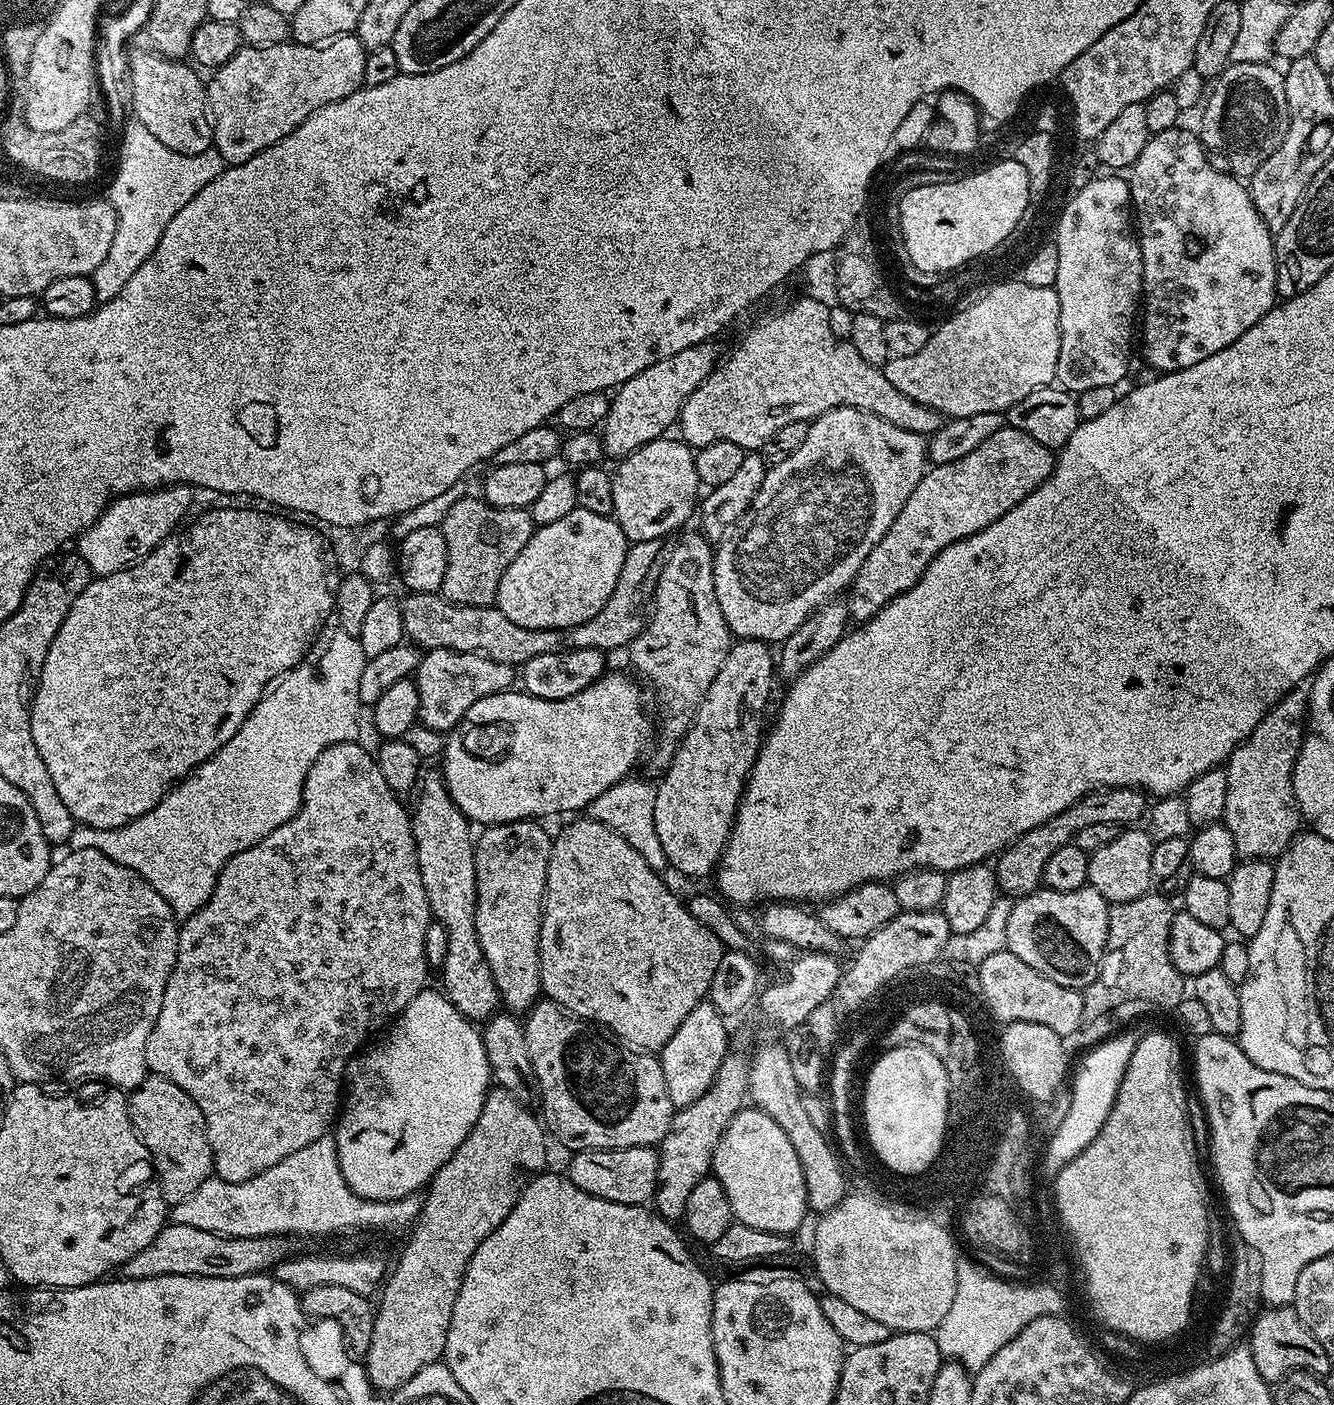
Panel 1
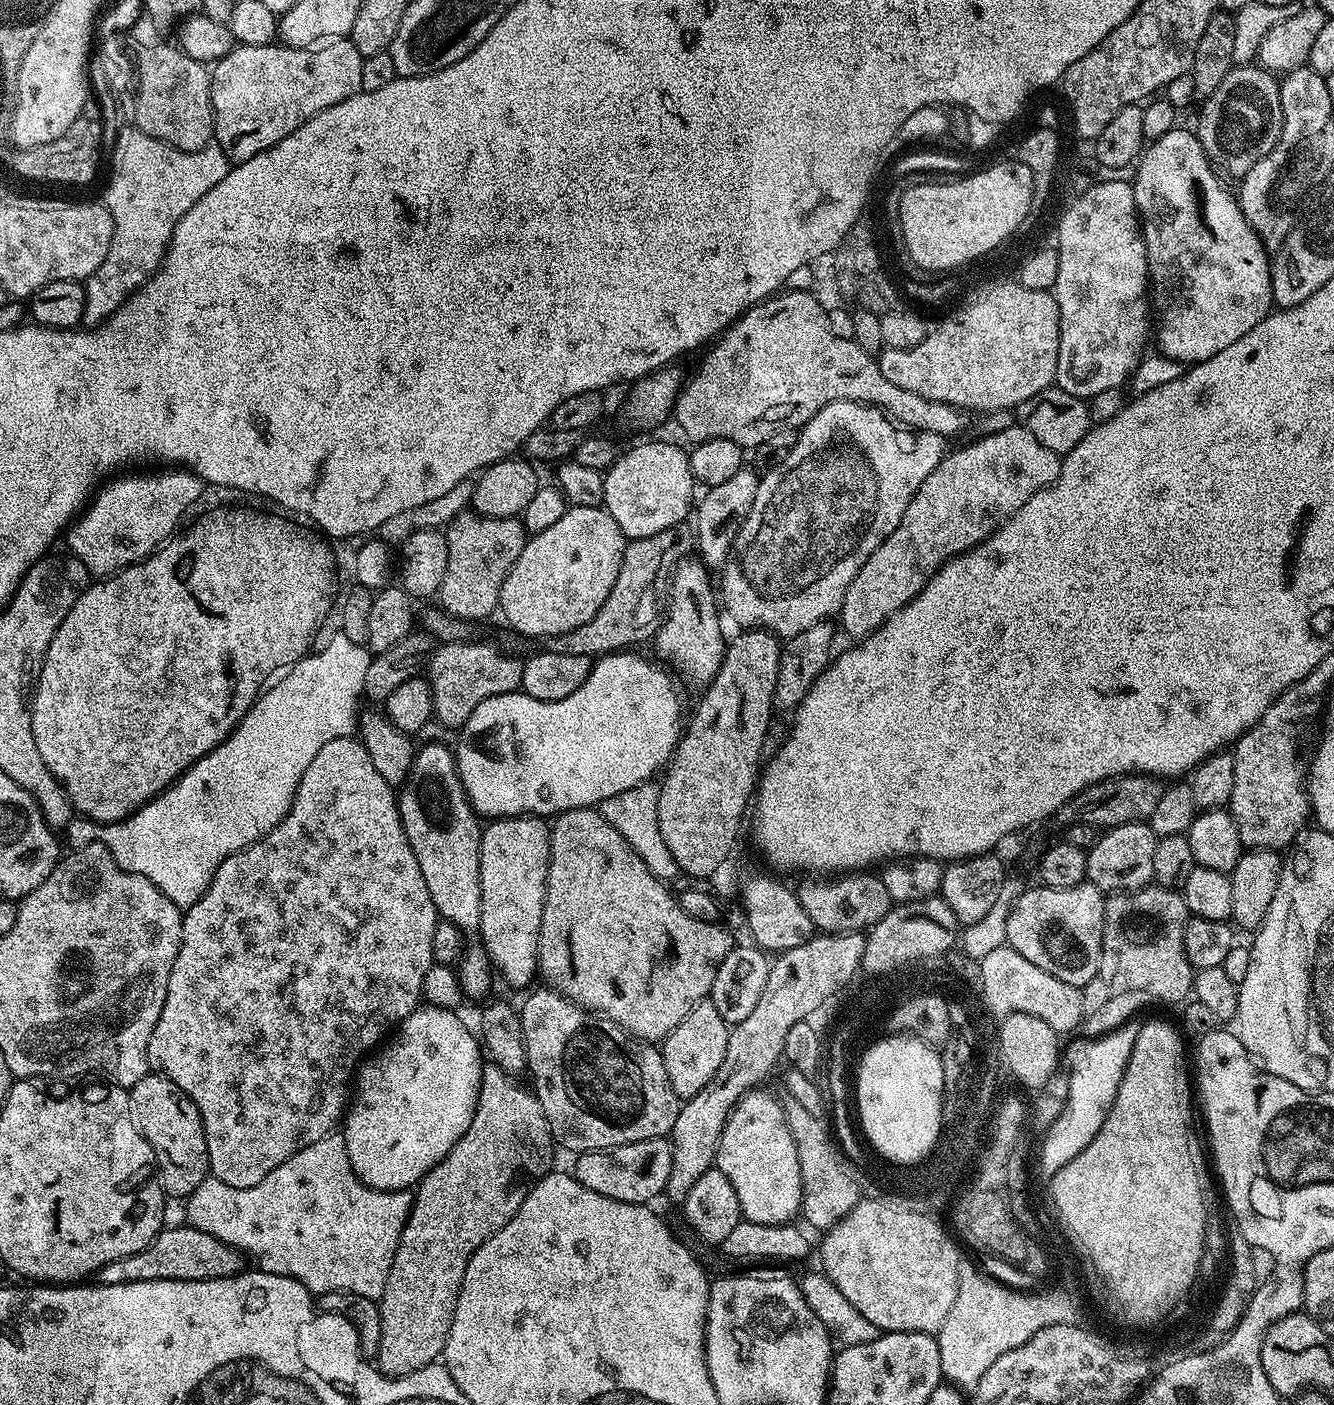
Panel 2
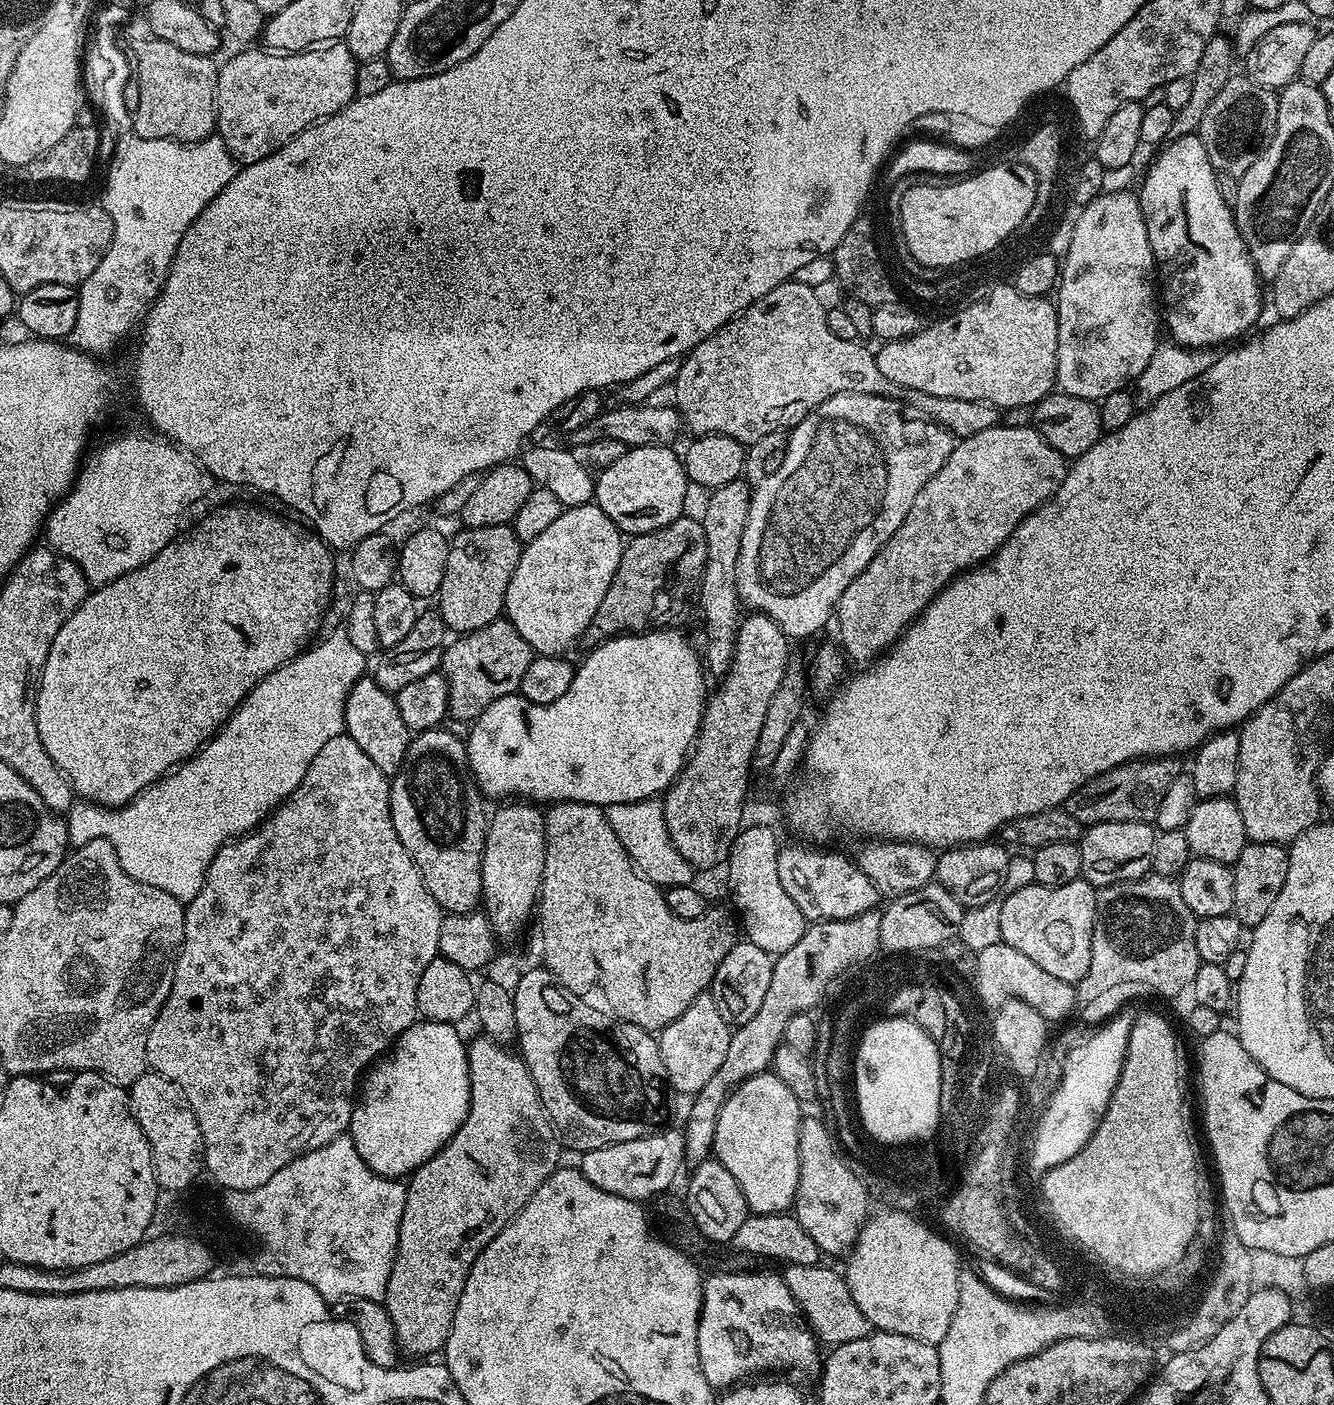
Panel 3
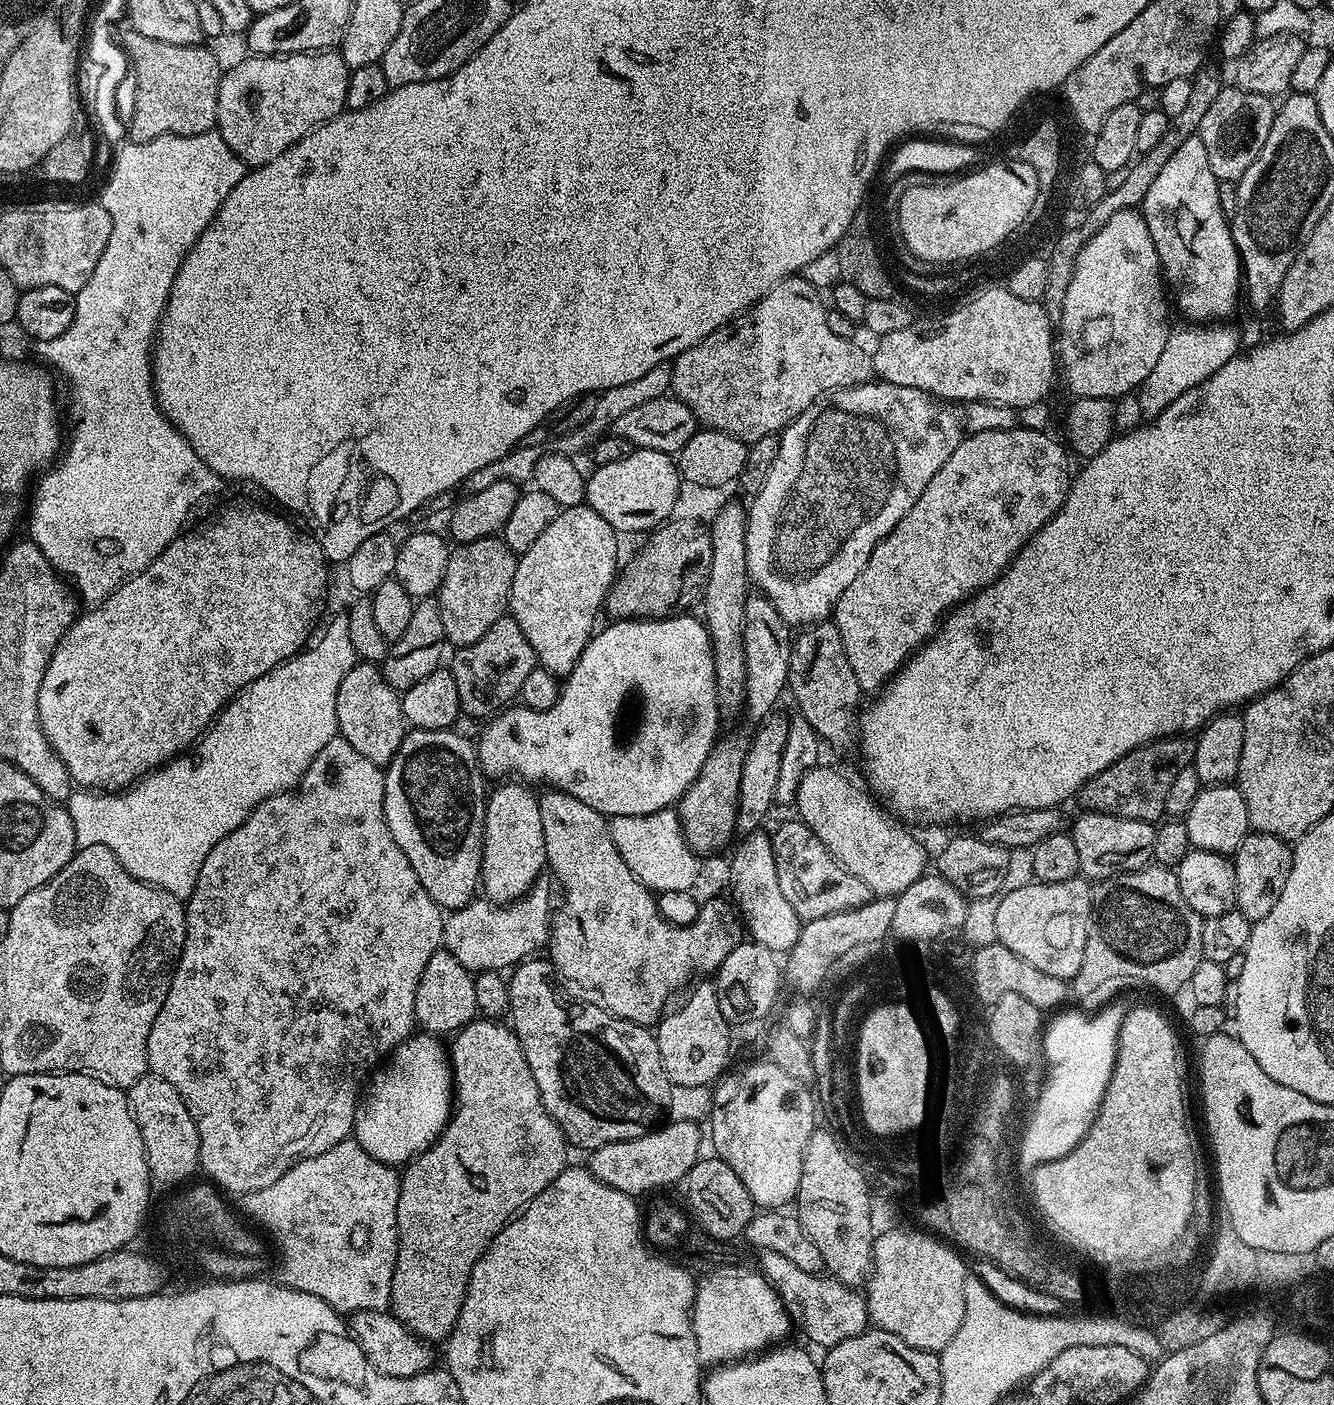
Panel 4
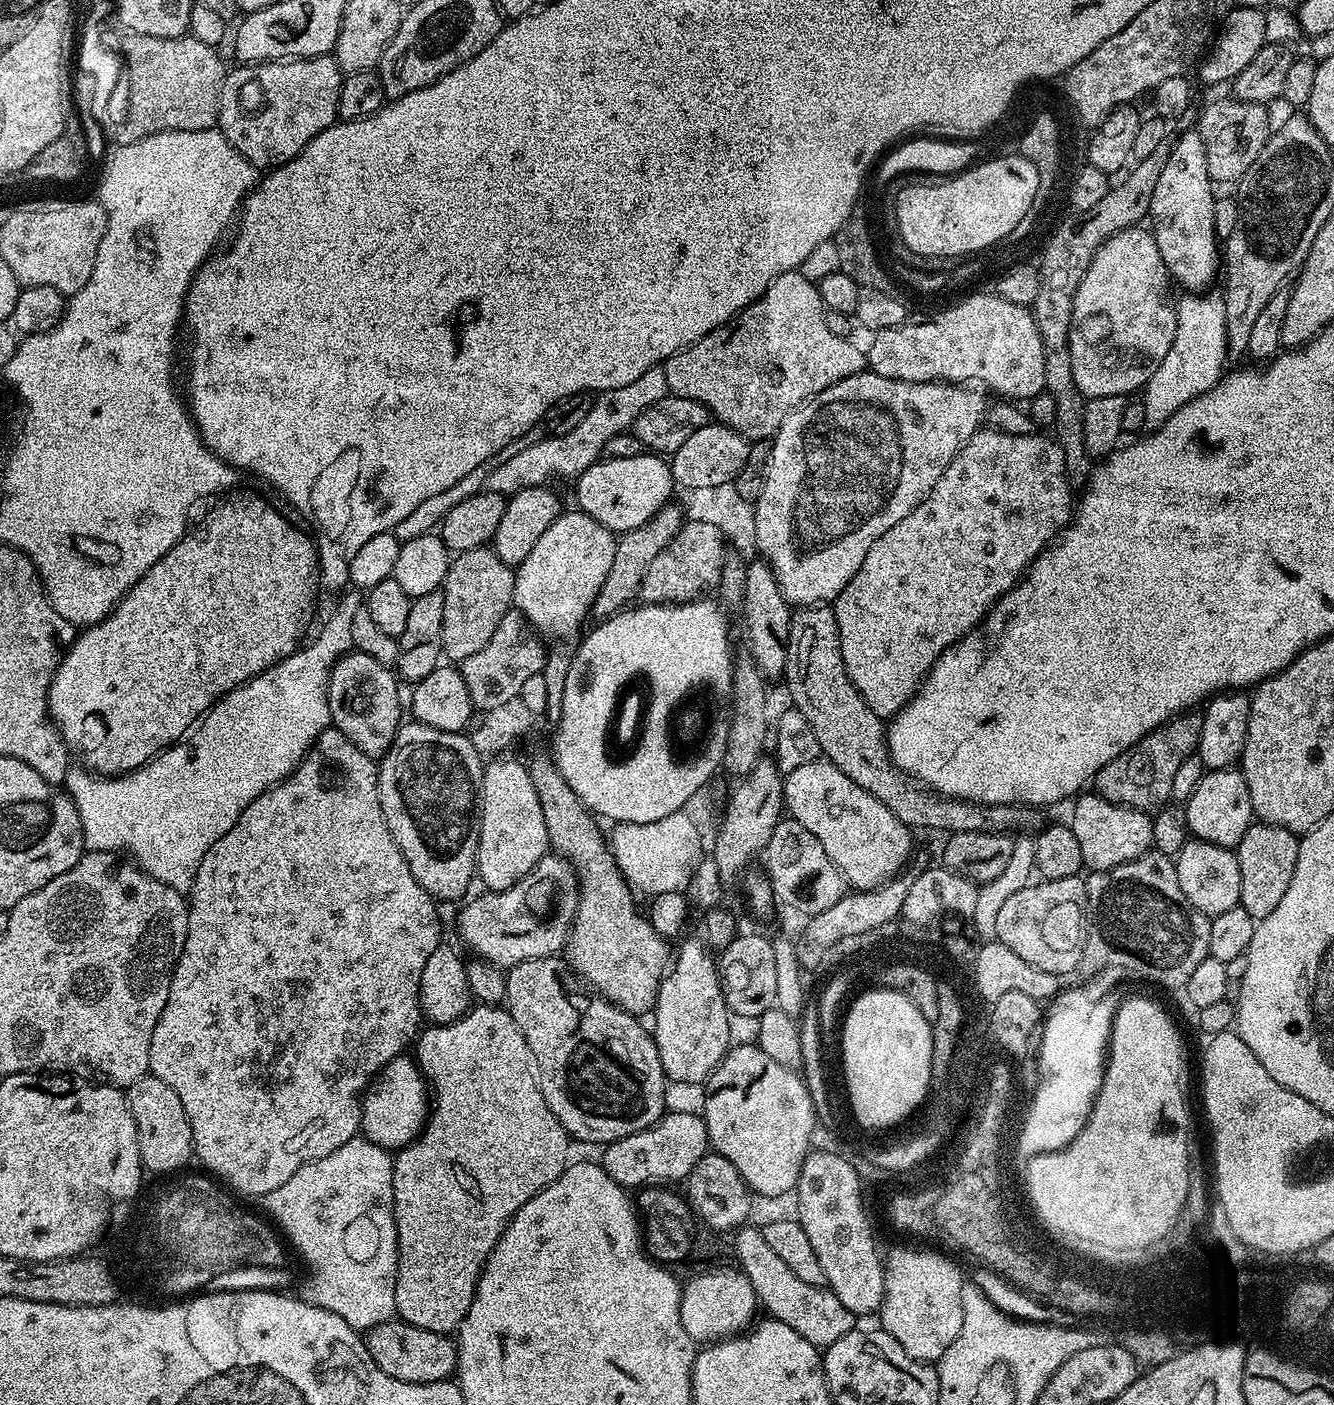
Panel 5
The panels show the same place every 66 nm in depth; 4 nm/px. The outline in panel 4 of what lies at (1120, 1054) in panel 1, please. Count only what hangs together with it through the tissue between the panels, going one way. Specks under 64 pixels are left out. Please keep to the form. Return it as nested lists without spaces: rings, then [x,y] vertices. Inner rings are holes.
[[[1109,1003],[1091,1014],[1084,1010],[1061,1011],[1056,1014],[1061,1014],[1061,1016],[1054,1017],[1045,1027],[1043,1031],[1044,1059],[1048,1067],[1046,1078],[1051,1080],[1052,1084],[1045,1079],[1044,1088],[1040,1092],[1040,1100],[1034,1105],[1036,1113],[1033,1114],[1032,1121],[1029,1122],[1028,1129],[1024,1132],[1024,1141],[1020,1144],[1020,1160],[1028,1167],[1028,1170],[1034,1170],[1039,1164],[1054,1162],[1070,1154],[1070,1150],[1074,1150],[1074,1146],[1082,1142],[1082,1138],[1096,1121],[1096,1115],[1100,1113],[1100,1103],[1104,1100],[1112,1071],[1116,1065],[1116,1045],[1120,1043],[1122,1024],[1130,1011],[1129,1005],[1120,1003]]]

